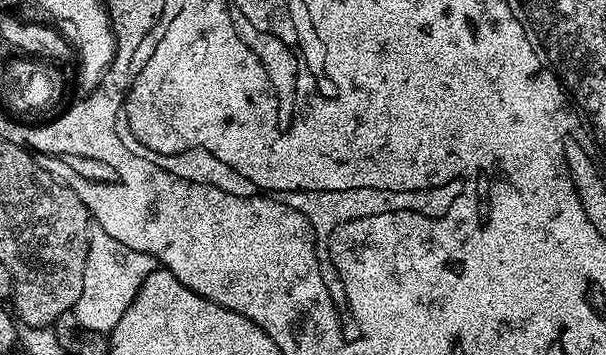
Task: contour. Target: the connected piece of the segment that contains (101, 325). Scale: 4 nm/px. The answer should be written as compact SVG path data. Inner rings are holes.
M90 223L83 290L79 294L75 309L78 324L87 330L112 333L113 328L119 326L119 318L123 318L127 306L131 306L143 282L154 271L155 261L151 254L143 254L139 250L131 250L131 246L123 246L123 242L111 238L107 230L103 230L98 224Z

